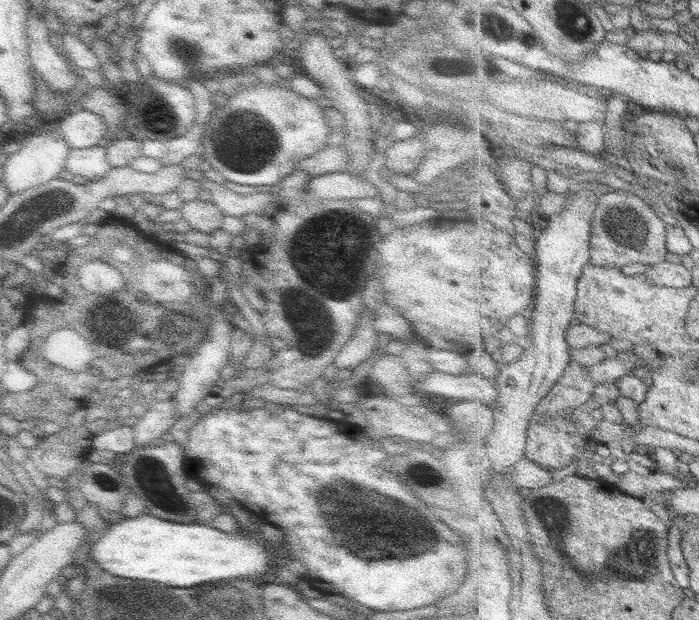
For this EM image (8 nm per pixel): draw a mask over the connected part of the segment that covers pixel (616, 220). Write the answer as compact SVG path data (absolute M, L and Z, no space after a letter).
M612 190L600 198L592 221L592 264L622 268L628 264L655 265L666 261L670 226L634 190Z

